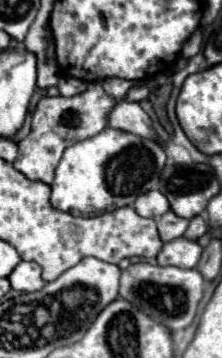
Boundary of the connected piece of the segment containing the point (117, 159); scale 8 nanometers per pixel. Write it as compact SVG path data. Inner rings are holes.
M105 127L99 135L65 149L51 183L51 207L81 217L93 217L119 207L133 207L141 193L159 187L163 167L165 149L157 141Z

